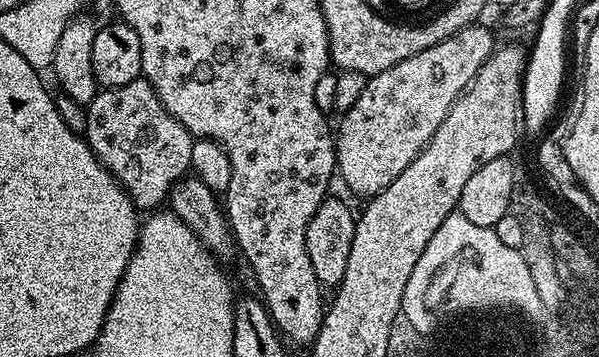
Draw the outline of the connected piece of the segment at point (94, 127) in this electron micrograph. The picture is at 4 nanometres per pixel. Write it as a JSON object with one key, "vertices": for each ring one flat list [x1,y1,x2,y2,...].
{"vertices":[[144,76,131,80,131,84,102,89,90,100,84,114,85,141,89,143,94,156,101,161,102,166,107,167,111,176,129,193,129,198,138,211,156,211,160,207,157,205,168,199,174,185,190,173,191,148,195,139,187,132,187,128,183,128,183,124,179,124,179,120,175,120,175,116,167,112,167,108,163,108,159,96]]}

